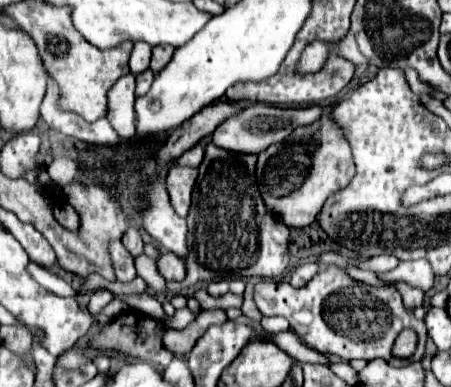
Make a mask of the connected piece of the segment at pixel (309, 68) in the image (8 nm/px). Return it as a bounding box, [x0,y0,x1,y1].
[298,42,328,72]

